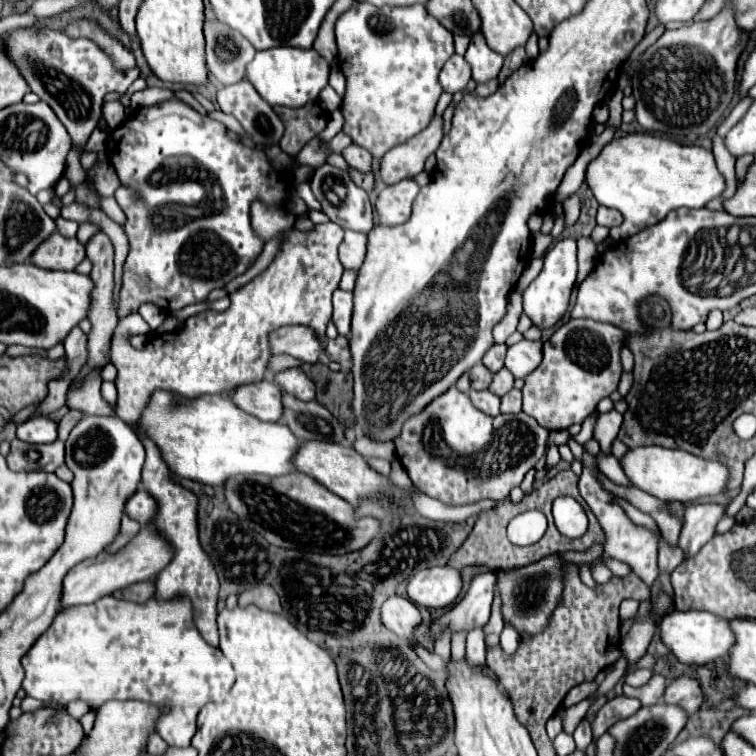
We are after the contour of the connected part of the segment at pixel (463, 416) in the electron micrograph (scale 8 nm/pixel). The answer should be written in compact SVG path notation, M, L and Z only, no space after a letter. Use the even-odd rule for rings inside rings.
M452 385L448 391L438 395L432 403L428 403L420 413L414 413L402 425L400 435L394 439L396 457L410 475L412 483L426 495L446 503L446 505L470 505L482 499L508 499L510 489L520 485L524 475L546 455L548 431L538 425L532 417L518 415L498 415L490 417L476 409L470 401L468 393L462 393ZM486 455L496 455L496 463Z

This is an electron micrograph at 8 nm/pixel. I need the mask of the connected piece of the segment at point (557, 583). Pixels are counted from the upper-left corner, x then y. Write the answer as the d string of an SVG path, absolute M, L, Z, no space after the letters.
M552 553L542 557L536 563L530 563L526 567L500 573L498 575L498 591L502 599L502 617L504 623L510 623L518 635L538 635L548 629L554 609L560 605L564 595L564 577L566 567L570 563L560 557L560 553Z

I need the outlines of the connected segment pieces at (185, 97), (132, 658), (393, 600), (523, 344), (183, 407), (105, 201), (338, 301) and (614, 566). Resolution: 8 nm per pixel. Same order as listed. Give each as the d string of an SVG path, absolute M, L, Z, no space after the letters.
M186 90L176 91L174 93L178 99L186 102L190 106L192 106L195 110L197 110L200 114L205 115L207 111L205 108L193 97L193 95Z
M104 597L98 599L92 605L84 605L84 607L72 607L72 611L60 611L52 623L52 627L48 627L32 645L32 649L24 655L22 659L22 667L24 667L24 681L22 681L22 689L34 697L40 699L44 703L54 701L54 703L62 703L66 705L72 699L84 699L90 709L98 709L102 703L106 703L108 699L144 699L144 701L154 701L162 707L166 707L166 713L160 717L160 723L156 727L156 733L172 747L190 747L190 741L196 733L196 717L200 713L200 709L208 703L208 701L222 701L222 697L230 691L232 683L234 683L234 669L228 663L228 659L224 659L224 653L216 647L210 647L202 635L192 627L192 607L188 607L188 603L156 603L156 599L150 599L148 603L128 603L128 601L120 601L114 597Z
M392 595L382 605L382 623L398 637L408 637L422 621L416 605L400 595Z
M522 339L520 343L508 347L506 367L512 371L514 377L526 377L540 361L542 361L542 341Z
M156 391L156 395L152 395L152 403L146 407L142 431L156 441L156 445L164 455L164 461L168 463L174 475L200 481L206 485L224 487L226 481L236 475L280 477L280 475L298 473L294 457L300 447L300 441L290 431L290 427L284 423L260 421L258 417L244 413L232 399L220 399L220 395L204 395L204 399L190 401L190 399L180 399L176 395L168 395L164 391Z
M100 197L102 199L102 211L110 217L110 219L114 219L118 225L124 225L126 223L126 215L124 215L124 211L118 207L118 203L114 201L114 199L108 199L108 197Z
M336 289L334 291L334 315L332 315L332 321L338 327L340 335L350 333L350 319L352 319L352 293Z
M608 557L604 561L605 565L611 570L611 572L618 577L626 576L631 571L631 568L627 564L623 562L621 563L618 560L610 559Z

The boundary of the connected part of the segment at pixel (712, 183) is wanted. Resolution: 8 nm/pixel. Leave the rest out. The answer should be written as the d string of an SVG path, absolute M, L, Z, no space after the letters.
M632 133L610 141L588 165L586 183L600 205L612 207L624 217L622 225L610 229L614 241L660 223L674 209L702 209L708 201L726 191L726 179L718 171L712 151L694 145L678 145L648 133Z

